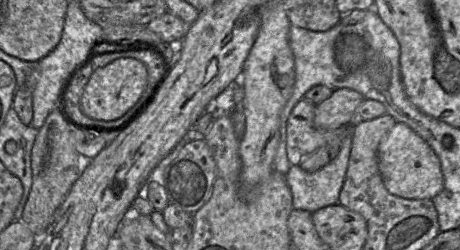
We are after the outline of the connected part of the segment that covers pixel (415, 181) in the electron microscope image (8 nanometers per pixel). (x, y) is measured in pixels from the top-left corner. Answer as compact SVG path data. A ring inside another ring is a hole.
M396 122L378 147L378 164L387 191L405 199L433 199L444 189L441 163L431 147L410 127Z

